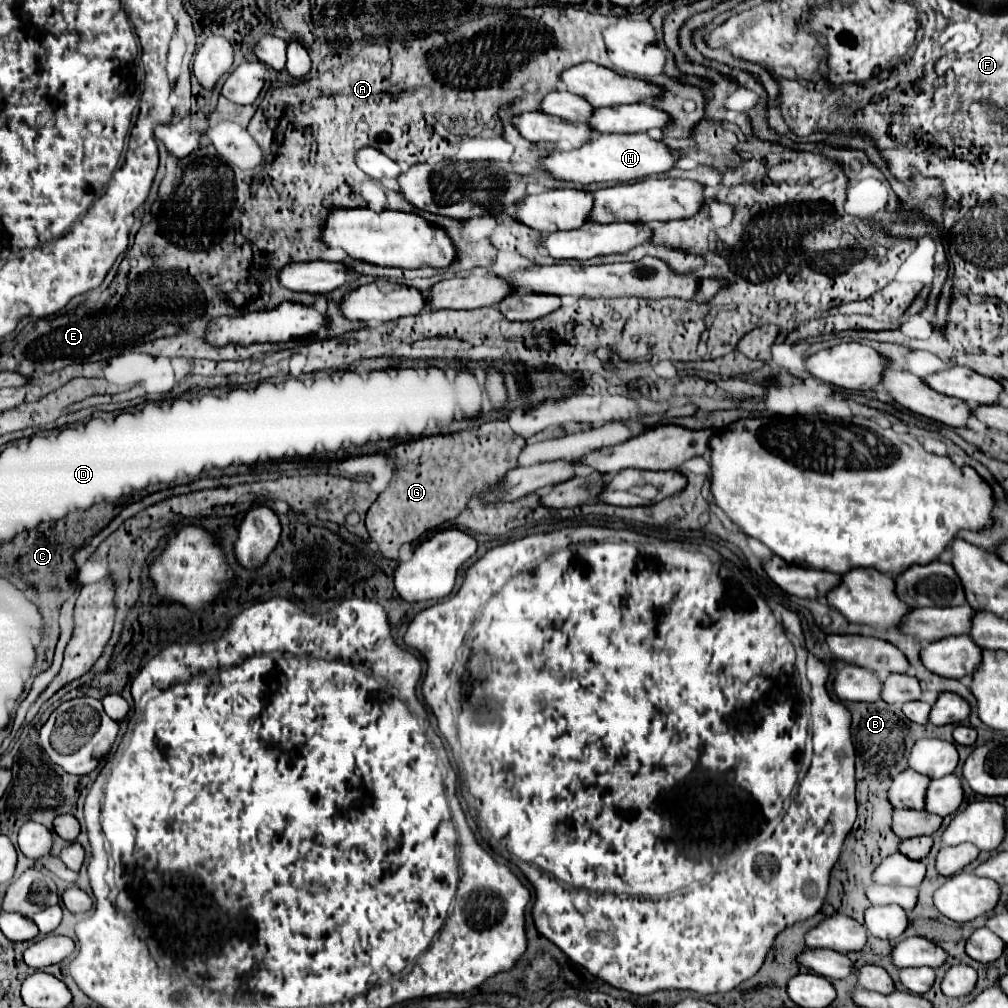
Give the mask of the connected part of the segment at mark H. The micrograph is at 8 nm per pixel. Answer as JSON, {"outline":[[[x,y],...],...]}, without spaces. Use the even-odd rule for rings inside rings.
{"outline":[[[597,134],[579,150],[571,152],[553,152],[545,160],[545,170],[559,180],[593,184],[593,182],[633,182],[647,176],[657,176],[673,170],[681,160],[669,146],[661,140],[653,140],[647,134]]]}

